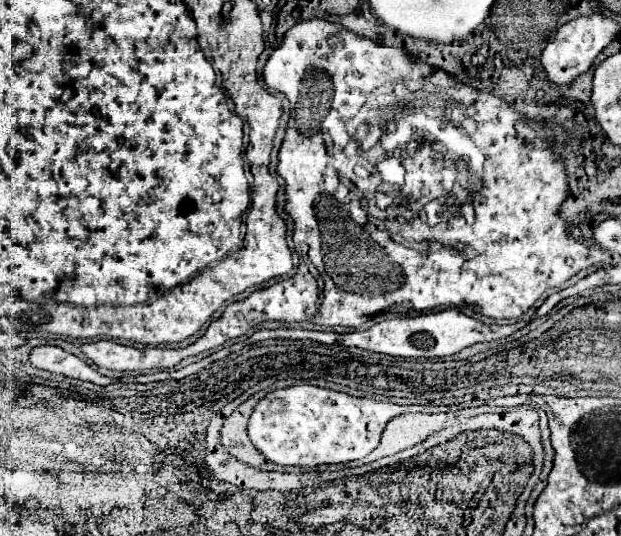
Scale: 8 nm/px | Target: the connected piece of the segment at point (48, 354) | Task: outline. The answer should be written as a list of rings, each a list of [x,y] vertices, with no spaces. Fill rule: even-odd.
[[[36,347],[30,353],[30,363],[38,369],[50,371],[50,373],[58,373],[64,377],[72,377],[72,379],[88,379],[92,383],[100,383],[101,386],[106,386],[108,383],[114,383],[116,379],[104,377],[98,371],[94,371],[92,367],[88,367],[82,359],[74,357],[72,353],[60,349],[60,347]]]

